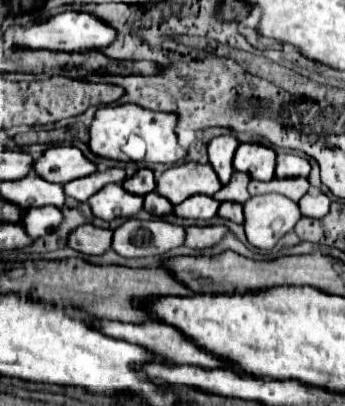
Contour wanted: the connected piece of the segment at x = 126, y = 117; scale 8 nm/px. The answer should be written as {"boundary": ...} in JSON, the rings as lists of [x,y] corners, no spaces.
{"boundary":[[[121,104],[121,106],[113,106],[113,108],[103,106],[95,112],[95,118],[89,126],[89,142],[87,144],[89,144],[91,152],[97,156],[111,158],[111,160],[123,160],[121,144],[125,144],[129,134],[139,134],[147,142],[147,162],[149,164],[155,164],[155,162],[179,164],[179,160],[183,160],[187,152],[177,142],[175,126],[177,126],[175,114],[153,112],[153,110],[141,108],[137,104]]]}

